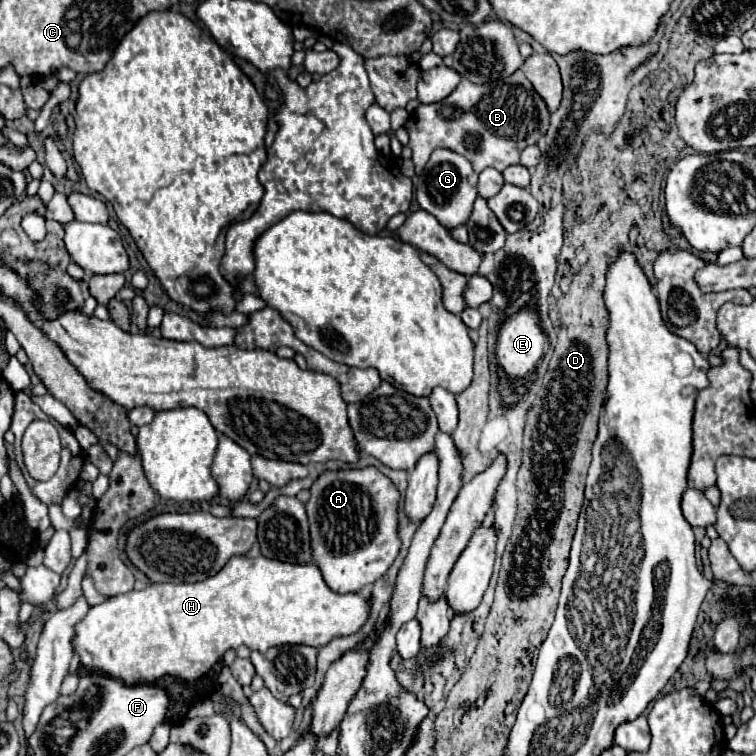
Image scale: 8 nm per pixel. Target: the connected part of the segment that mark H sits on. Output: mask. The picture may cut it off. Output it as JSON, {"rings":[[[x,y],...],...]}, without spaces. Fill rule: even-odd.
{"rings":[[[234,556],[212,578],[196,584],[148,584],[144,590],[132,590],[128,594],[112,596],[106,602],[92,606],[84,620],[76,624],[72,638],[74,652],[80,656],[80,664],[96,674],[106,674],[128,686],[152,684],[162,676],[172,676],[180,682],[196,682],[224,652],[238,646],[266,652],[280,644],[306,644],[324,646],[332,638],[354,634],[368,618],[368,598],[362,594],[336,594],[332,592],[316,564],[290,566],[286,562],[274,562],[268,558]]]}

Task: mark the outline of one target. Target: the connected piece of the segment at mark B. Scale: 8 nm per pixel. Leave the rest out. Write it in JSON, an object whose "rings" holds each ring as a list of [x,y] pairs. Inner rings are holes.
{"rings":[[[522,70],[492,84],[472,84],[462,78],[458,88],[444,100],[434,104],[420,104],[406,122],[410,136],[408,146],[412,148],[412,160],[416,174],[420,174],[436,148],[448,148],[468,158],[476,172],[492,166],[506,170],[520,162],[520,152],[536,144],[538,138],[548,130],[550,112],[534,86],[528,82]]]}

